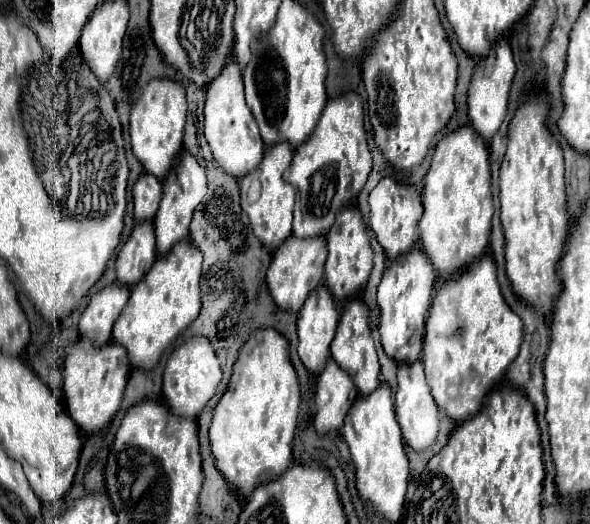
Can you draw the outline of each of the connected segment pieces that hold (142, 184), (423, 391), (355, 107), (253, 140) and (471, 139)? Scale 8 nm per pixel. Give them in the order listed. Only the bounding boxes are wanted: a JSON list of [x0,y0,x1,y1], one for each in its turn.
[[133,173,161,223],[395,361,439,451],[285,93,371,239],[205,57,265,179],[419,125,495,279]]

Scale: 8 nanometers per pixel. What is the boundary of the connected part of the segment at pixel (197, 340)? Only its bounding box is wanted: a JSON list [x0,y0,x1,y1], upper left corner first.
[163,337,221,419]

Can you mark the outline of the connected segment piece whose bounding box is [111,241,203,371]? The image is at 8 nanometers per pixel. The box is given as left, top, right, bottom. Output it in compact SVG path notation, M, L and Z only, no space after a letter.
M179 241L169 255L159 257L151 271L133 285L131 297L113 329L113 343L125 347L131 367L151 371L157 367L163 351L177 335L195 321L201 309L201 261L203 257L191 241Z

